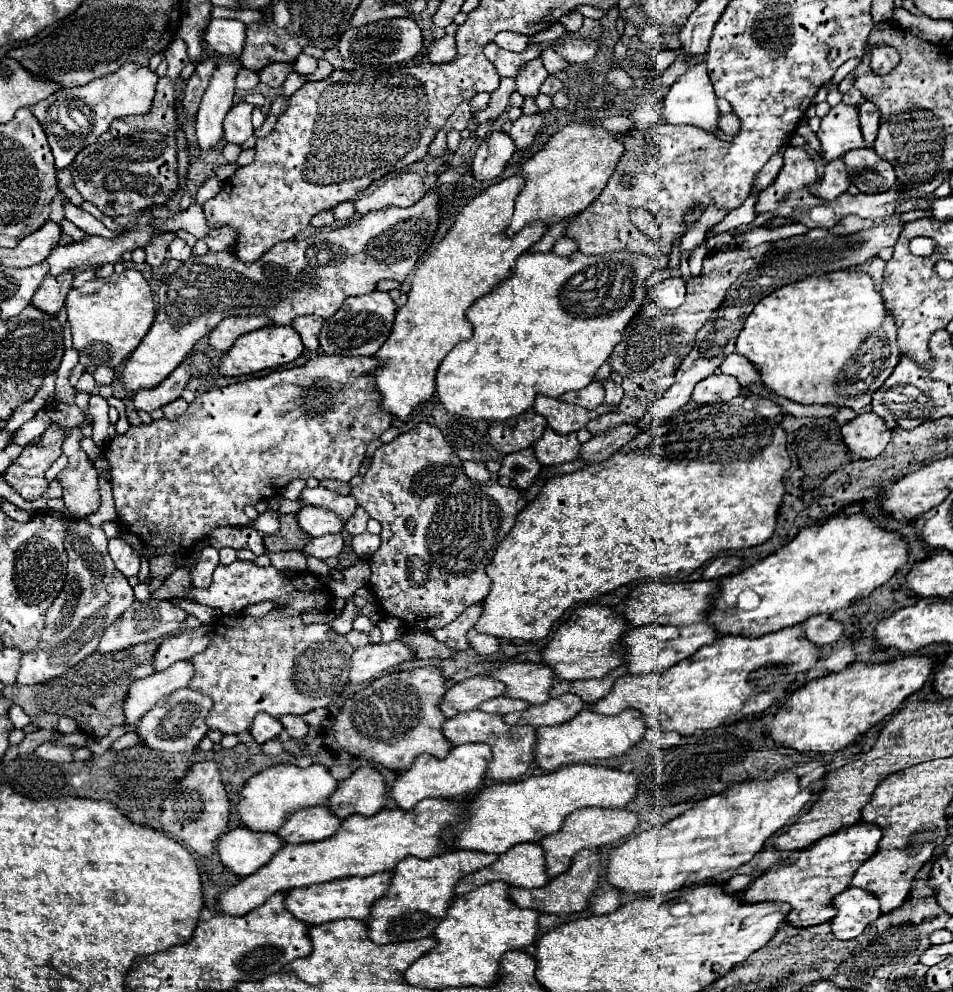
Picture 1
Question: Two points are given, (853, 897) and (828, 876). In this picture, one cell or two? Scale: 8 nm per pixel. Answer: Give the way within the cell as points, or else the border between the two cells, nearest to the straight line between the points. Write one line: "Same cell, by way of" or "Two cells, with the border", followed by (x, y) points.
Two cells, with the border (831, 921), (837, 914), (836, 905), (833, 903), (834, 898), (838, 894), (841, 894), (846, 888), (850, 887)

